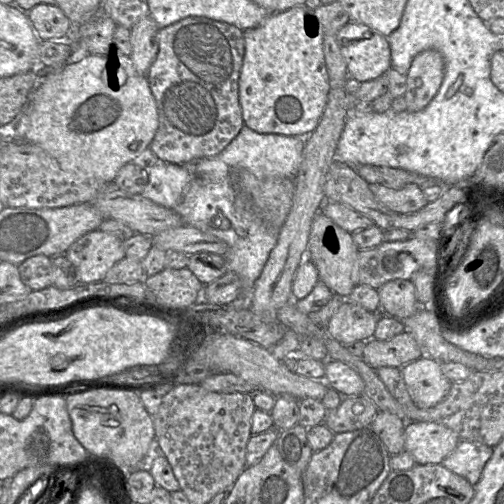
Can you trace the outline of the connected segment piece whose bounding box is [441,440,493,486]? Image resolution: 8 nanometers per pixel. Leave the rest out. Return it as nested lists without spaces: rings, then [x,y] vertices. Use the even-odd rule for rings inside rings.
[[[461,440],[441,464],[474,486],[480,480],[482,471],[492,454],[493,448],[490,446]]]

